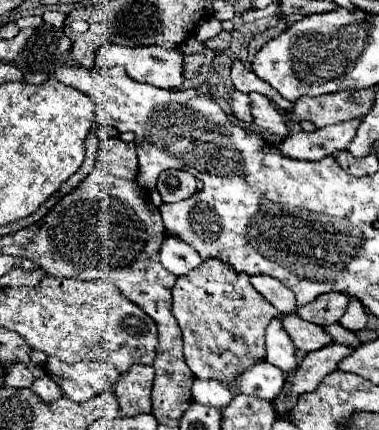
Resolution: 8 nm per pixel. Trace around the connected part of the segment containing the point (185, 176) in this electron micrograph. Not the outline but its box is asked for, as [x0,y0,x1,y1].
[157,170,197,202]

